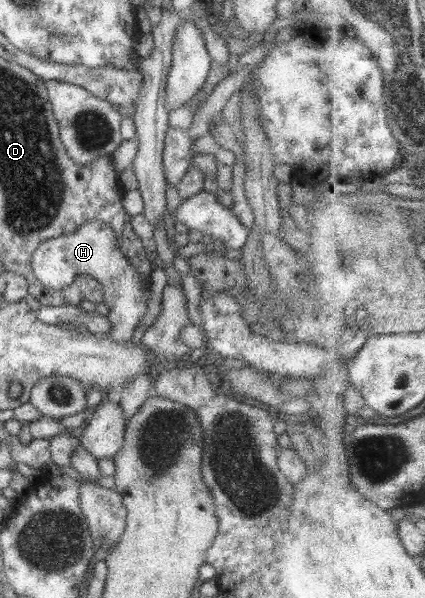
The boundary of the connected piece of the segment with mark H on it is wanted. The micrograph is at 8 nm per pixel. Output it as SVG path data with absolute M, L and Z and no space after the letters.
M96 222L81 224L73 233L42 241L32 253L30 263L34 277L48 289L65 289L69 287L69 284L77 276L85 275L97 280L101 284L103 304L109 310L106 316L110 321L111 328L109 328L109 332L105 336L109 341L113 341L113 343L127 343L131 339L134 329L138 326L139 321L141 321L141 318L147 311L150 291L147 291L141 275L125 259L126 257L123 255L121 248L118 247L116 235L110 228L110 225Z

